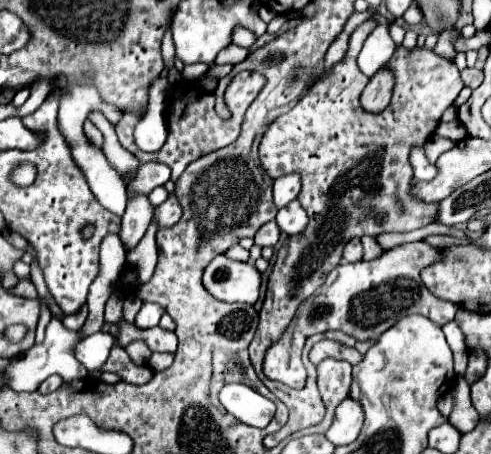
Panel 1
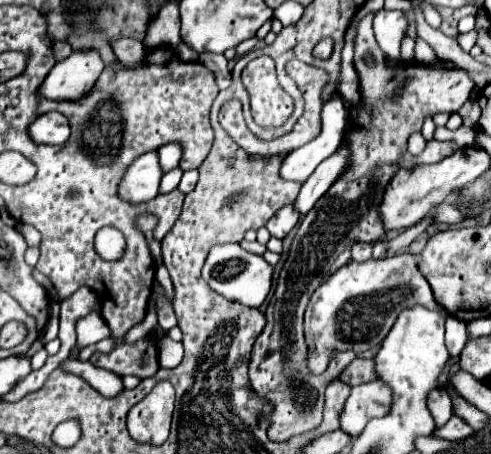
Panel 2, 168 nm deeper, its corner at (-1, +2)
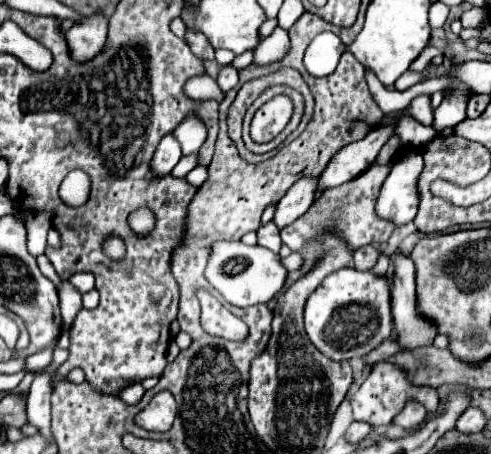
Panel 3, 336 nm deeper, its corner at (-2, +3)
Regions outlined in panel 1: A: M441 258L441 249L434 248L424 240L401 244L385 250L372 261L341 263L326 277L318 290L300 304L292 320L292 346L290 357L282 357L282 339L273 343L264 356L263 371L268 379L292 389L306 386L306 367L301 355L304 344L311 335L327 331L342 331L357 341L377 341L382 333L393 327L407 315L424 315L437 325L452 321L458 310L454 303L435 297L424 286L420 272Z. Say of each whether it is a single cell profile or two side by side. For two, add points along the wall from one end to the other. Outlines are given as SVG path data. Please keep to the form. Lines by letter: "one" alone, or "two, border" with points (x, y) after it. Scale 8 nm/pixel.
A: one

